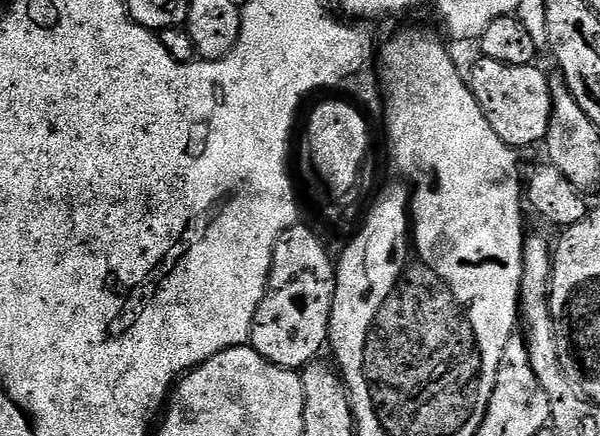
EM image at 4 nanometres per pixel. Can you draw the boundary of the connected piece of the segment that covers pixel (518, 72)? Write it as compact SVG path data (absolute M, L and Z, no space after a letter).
M484 57L478 60L473 72L468 72L467 82L491 129L495 129L501 140L514 149L544 144L553 105L550 76L541 72L537 65L503 65L503 61L491 61Z

